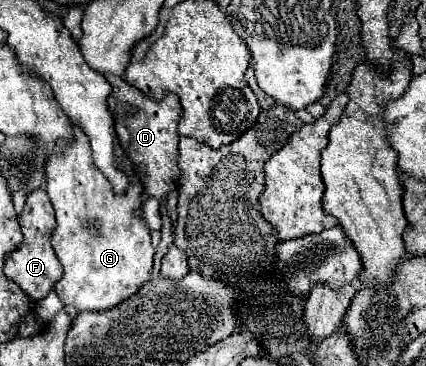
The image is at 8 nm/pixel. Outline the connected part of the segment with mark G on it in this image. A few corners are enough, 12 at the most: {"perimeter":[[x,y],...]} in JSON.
{"perimeter":[[78,128],[46,162],[56,294],[104,312],[150,278],[142,182],[116,194]]}

